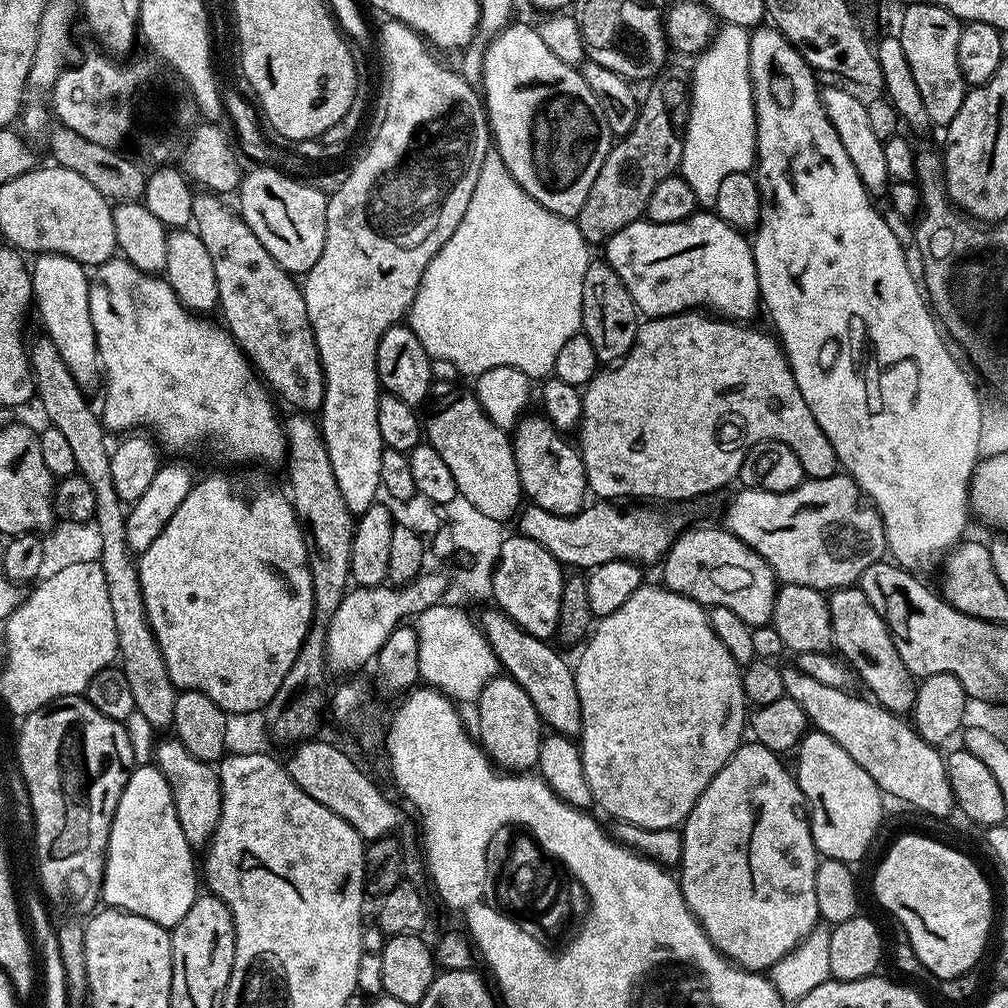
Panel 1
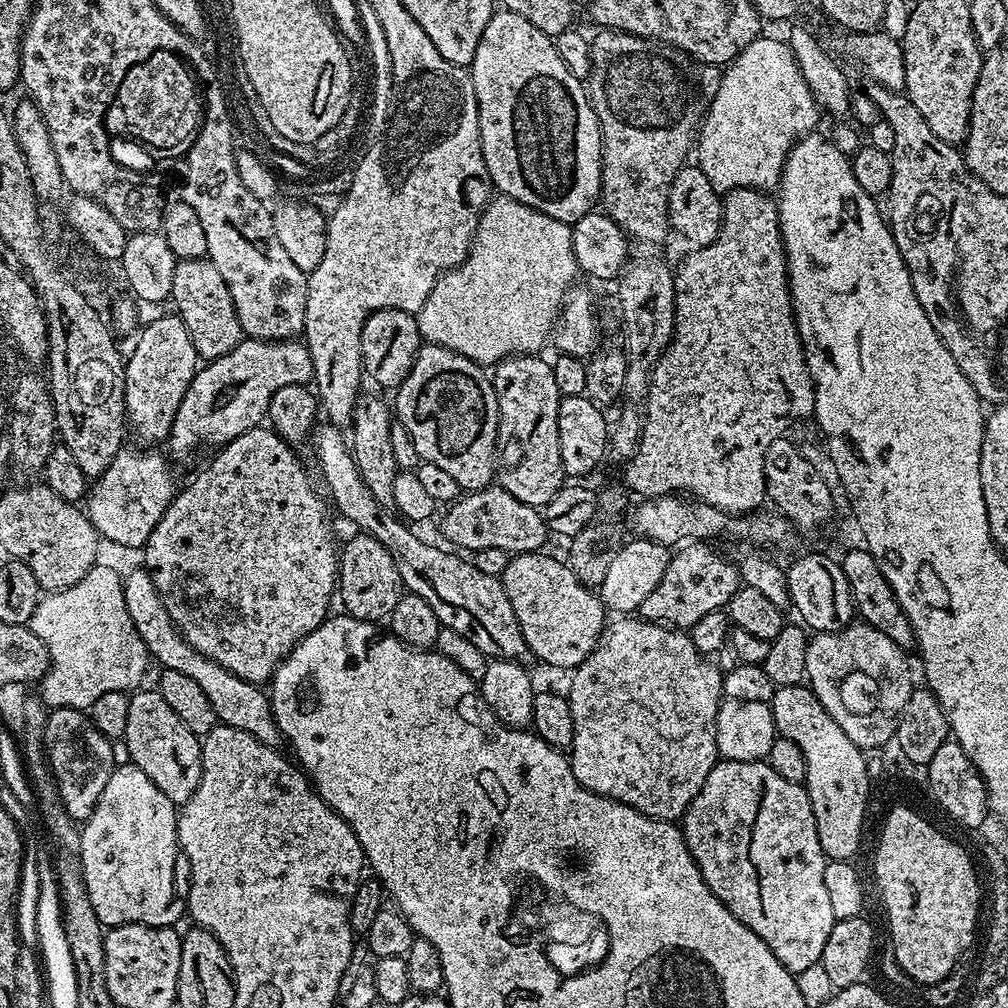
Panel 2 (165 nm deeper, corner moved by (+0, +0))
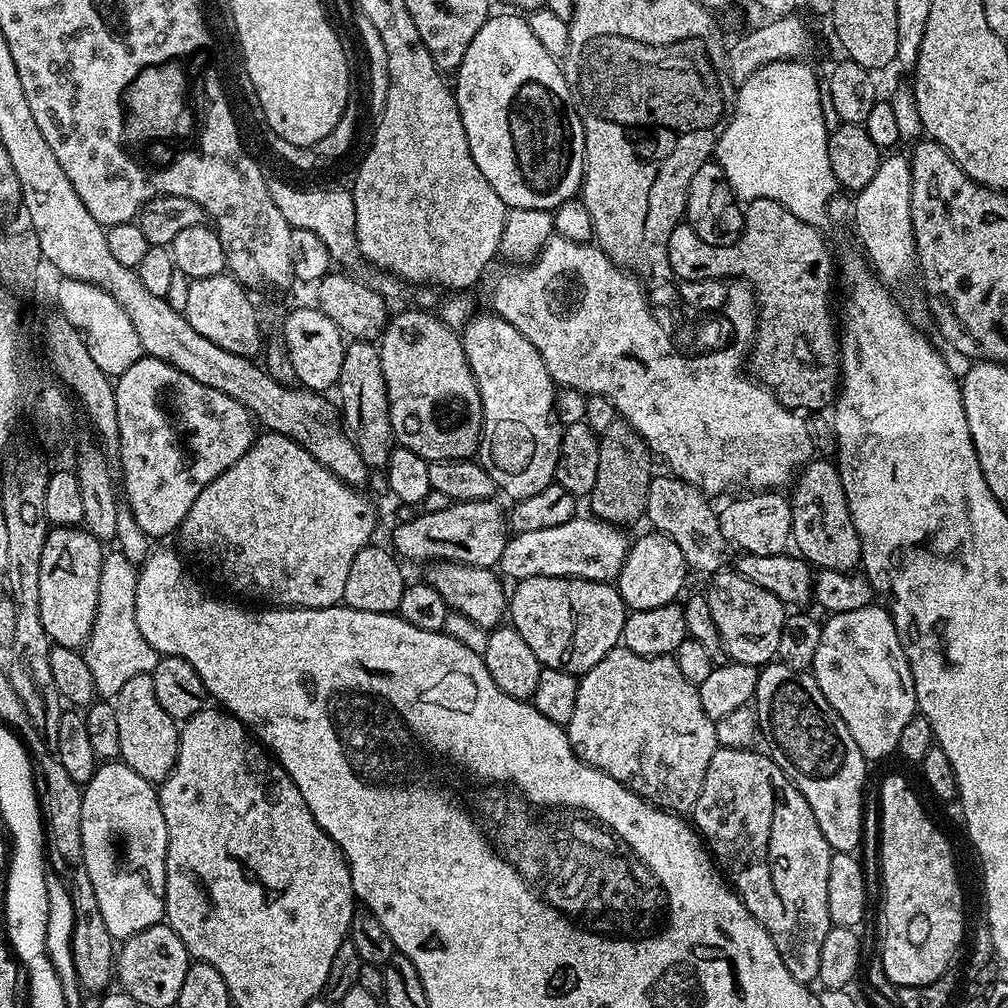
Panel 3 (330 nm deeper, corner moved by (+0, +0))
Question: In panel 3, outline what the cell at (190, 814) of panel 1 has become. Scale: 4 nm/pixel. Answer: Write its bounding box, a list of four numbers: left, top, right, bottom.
[114,673,180,782]

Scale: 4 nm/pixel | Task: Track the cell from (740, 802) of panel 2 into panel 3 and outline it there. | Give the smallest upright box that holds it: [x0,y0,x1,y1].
[690,747,832,986]

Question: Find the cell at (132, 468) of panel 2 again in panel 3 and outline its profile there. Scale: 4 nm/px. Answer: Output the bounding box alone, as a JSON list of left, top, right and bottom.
[114,355,258,537]

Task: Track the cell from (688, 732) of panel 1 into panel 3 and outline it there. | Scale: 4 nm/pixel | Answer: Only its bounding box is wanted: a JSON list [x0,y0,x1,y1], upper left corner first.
[566,646,718,814]

